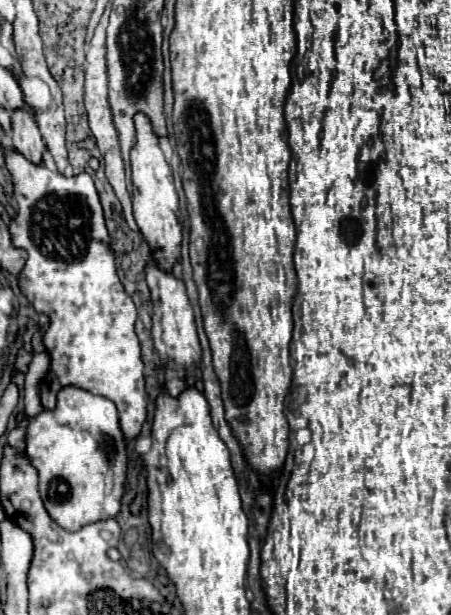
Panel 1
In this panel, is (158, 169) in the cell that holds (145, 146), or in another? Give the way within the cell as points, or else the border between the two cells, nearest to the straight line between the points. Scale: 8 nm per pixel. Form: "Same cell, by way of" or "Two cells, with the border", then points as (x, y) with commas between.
Same cell, by way of (152, 158)

